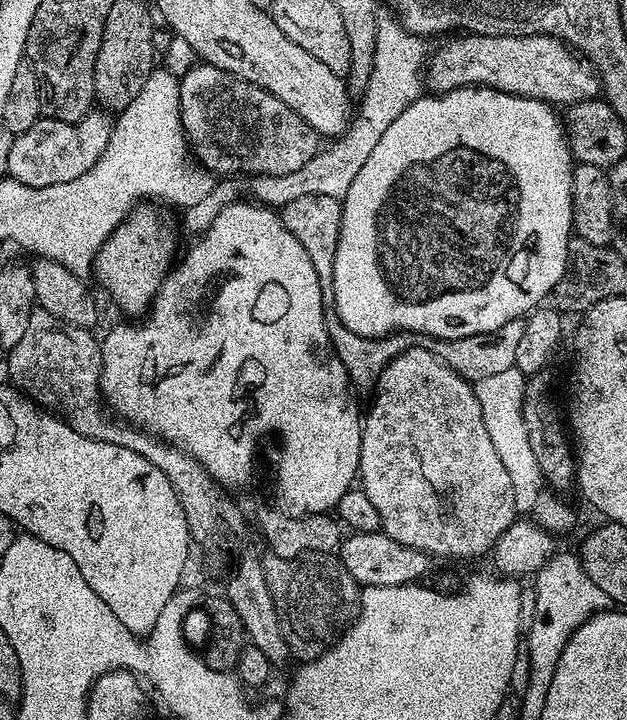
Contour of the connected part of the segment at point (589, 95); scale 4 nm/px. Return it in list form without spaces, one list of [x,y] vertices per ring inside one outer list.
[[[456,34],[445,40],[448,41],[437,52],[435,49],[431,53],[426,68],[426,84],[433,93],[479,86],[531,100],[545,100],[553,106],[577,104],[601,95],[602,85],[596,67],[576,49],[553,36]]]

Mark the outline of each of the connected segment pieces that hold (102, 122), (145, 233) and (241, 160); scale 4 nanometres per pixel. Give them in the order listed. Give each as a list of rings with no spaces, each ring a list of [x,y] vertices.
[[[93,110],[78,122],[67,124],[61,120],[41,118],[20,136],[15,137],[8,148],[8,172],[11,179],[26,186],[58,186],[58,182],[70,182],[78,178],[102,158],[106,142],[110,142],[113,117],[104,110]]]
[[[152,202],[137,203],[96,255],[94,277],[96,276],[97,282],[112,295],[113,302],[128,318],[140,318],[147,313],[152,306],[152,299],[158,294],[178,256],[177,225],[156,208],[159,207]]]
[[[196,62],[179,82],[184,138],[191,155],[213,174],[290,174],[322,147],[322,137],[286,102],[213,64]]]

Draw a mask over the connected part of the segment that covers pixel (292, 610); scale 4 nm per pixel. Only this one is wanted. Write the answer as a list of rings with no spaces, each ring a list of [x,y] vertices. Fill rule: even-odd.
[[[309,554],[298,558],[269,555],[263,561],[266,586],[280,615],[280,632],[300,658],[315,658],[353,623],[358,612],[361,585],[336,554]]]

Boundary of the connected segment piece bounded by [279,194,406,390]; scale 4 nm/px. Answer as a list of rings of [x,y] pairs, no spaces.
[[[306,194],[302,198],[294,198],[294,202],[285,204],[279,209],[280,221],[302,242],[306,254],[310,254],[310,262],[314,262],[314,270],[318,274],[318,282],[322,286],[322,302],[324,303],[324,321],[328,337],[332,343],[332,351],[346,366],[346,374],[352,381],[353,389],[371,389],[379,380],[382,370],[400,355],[406,347],[406,336],[403,332],[393,332],[391,336],[363,336],[354,334],[338,318],[338,310],[334,306],[334,254],[338,250],[338,234],[342,222],[341,201],[326,198],[326,194]]]

